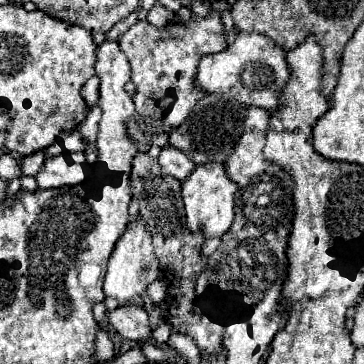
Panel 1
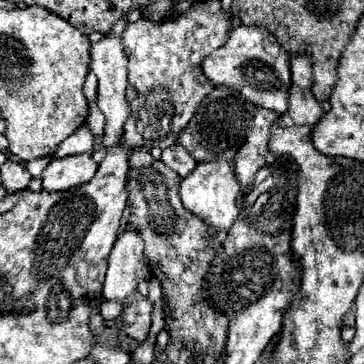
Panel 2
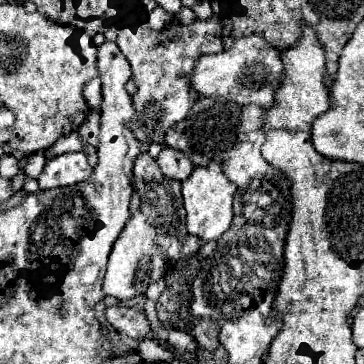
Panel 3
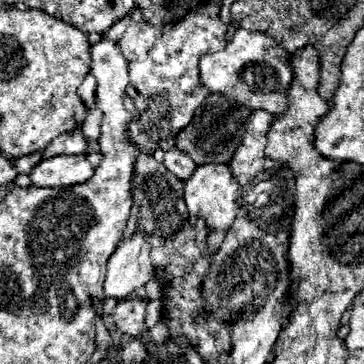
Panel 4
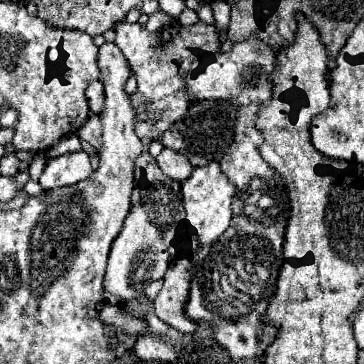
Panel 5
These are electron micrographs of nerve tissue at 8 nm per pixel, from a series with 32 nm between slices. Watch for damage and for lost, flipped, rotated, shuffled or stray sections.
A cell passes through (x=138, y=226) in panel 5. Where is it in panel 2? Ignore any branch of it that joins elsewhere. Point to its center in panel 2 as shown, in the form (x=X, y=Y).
(x=127, y=262)

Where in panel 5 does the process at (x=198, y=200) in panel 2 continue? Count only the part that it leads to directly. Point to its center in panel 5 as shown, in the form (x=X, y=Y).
(x=208, y=195)

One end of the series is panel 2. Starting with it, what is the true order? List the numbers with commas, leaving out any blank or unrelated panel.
2, 4, 1, 3, 5

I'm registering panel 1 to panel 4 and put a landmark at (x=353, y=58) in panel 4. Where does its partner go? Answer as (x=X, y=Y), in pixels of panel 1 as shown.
(x=353, y=56)

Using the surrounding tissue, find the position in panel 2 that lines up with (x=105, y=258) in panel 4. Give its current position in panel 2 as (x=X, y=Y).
(x=104, y=252)

